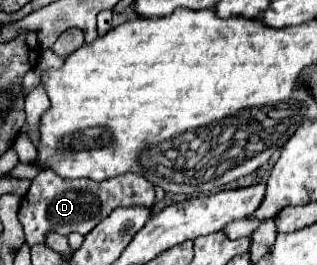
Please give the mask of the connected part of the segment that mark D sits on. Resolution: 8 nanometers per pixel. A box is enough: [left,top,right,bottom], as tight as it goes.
[19,169,155,245]

